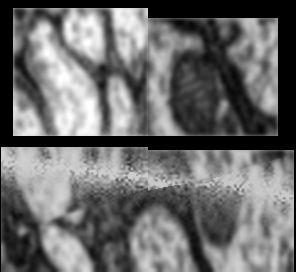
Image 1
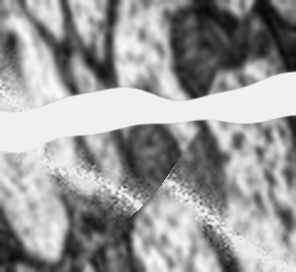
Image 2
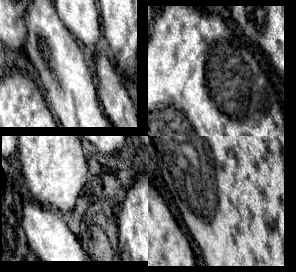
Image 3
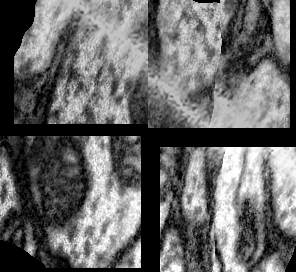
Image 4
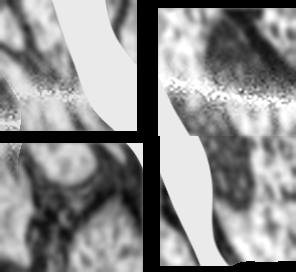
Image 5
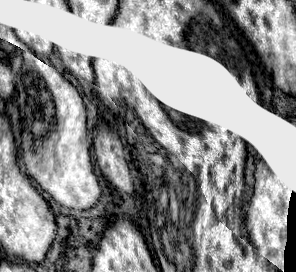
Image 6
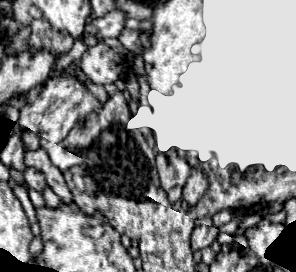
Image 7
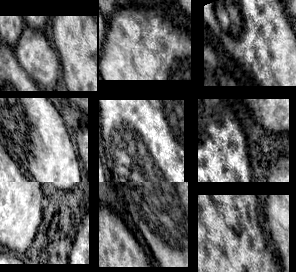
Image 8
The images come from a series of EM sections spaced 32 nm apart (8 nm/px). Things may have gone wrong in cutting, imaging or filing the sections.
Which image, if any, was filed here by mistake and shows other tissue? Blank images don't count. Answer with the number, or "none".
7

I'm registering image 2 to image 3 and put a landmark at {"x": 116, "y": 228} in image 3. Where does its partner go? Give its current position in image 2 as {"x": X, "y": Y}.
{"x": 127, "y": 249}

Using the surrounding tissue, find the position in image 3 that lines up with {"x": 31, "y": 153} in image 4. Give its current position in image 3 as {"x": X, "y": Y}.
{"x": 266, "y": 95}

